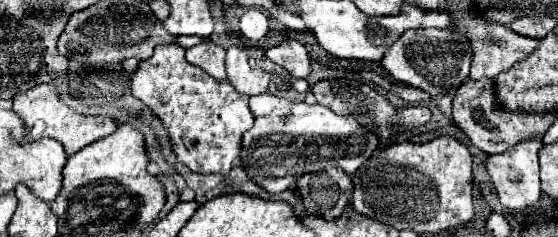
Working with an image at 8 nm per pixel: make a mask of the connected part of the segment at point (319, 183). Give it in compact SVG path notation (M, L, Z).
M339 168L303 174L297 180L297 194L305 206L305 214L337 220L353 194L353 180Z

